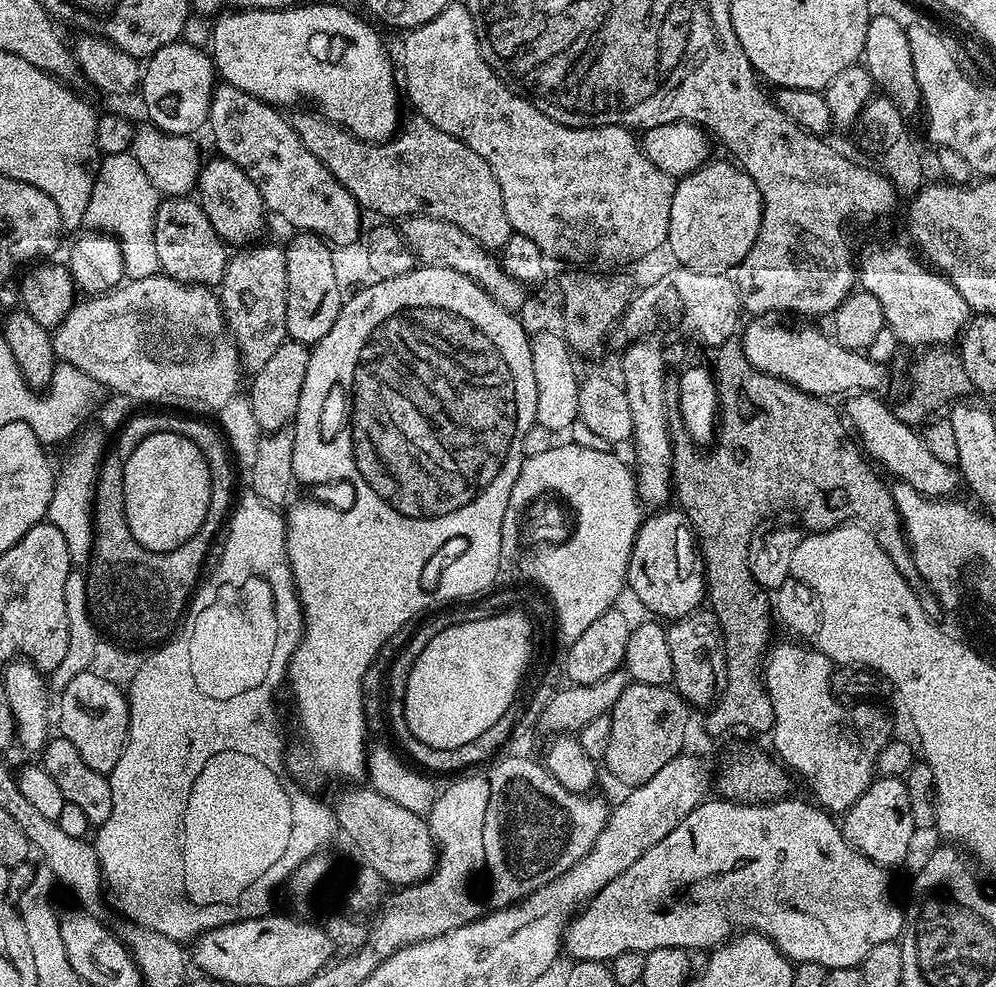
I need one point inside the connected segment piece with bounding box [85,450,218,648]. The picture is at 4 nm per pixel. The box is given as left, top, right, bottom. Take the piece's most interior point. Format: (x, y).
(139, 596)

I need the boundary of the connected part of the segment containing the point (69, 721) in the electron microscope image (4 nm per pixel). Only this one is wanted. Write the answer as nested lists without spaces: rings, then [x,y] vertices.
[[[86,671],[71,679],[63,692],[59,693],[60,728],[59,735],[65,736],[82,754],[82,762],[90,770],[111,774],[122,758],[122,750],[128,741],[128,698],[125,689],[119,684],[108,682]]]

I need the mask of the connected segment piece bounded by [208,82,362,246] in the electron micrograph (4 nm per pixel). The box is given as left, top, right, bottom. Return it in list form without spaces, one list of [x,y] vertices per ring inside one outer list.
[[[217,83],[212,89],[212,105],[208,111],[212,140],[220,151],[217,153],[244,171],[246,178],[258,186],[265,209],[296,228],[292,230],[311,232],[332,246],[359,241],[362,236],[360,203],[306,150],[291,119],[280,112],[283,111],[279,107],[246,94],[246,90]]]

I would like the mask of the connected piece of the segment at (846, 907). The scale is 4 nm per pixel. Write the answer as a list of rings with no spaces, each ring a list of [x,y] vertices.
[[[785,798],[767,804],[737,804],[735,800],[712,799],[705,799],[703,804],[690,810],[690,814],[686,814],[686,818],[682,818],[682,822],[678,822],[678,826],[674,826],[674,830],[670,830],[670,834],[666,834],[666,838],[662,838],[662,842],[658,842],[658,846],[650,846],[650,850],[646,850],[646,854],[642,854],[642,858],[638,858],[638,862],[634,862],[634,866],[630,866],[630,870],[622,870],[622,874],[618,874],[618,878],[614,878],[614,882],[605,886],[594,899],[589,900],[573,916],[562,941],[563,951],[569,952],[573,961],[603,960],[611,962],[614,957],[623,952],[646,953],[662,946],[712,950],[729,939],[728,924],[730,927],[736,928],[732,930],[759,932],[767,940],[773,940],[779,952],[796,964],[818,962],[826,969],[857,967],[866,958],[866,954],[870,954],[870,950],[874,950],[874,946],[882,946],[882,942],[887,940],[899,941],[901,939],[906,923],[906,912],[901,901],[899,904],[895,894],[892,893],[892,884],[888,881],[887,874],[884,873],[887,871],[881,865],[875,864],[870,858],[866,858],[861,852],[850,848],[840,832],[839,823],[825,809],[807,799],[804,801]]]

